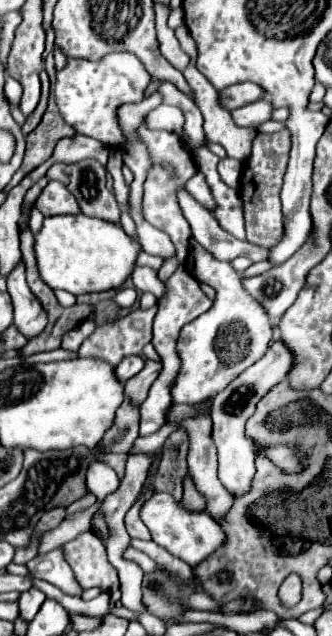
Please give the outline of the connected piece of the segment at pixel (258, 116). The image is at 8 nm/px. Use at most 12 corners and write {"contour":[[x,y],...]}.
{"contour":[[267,100],[233,110],[237,126],[257,128],[271,118]]}

